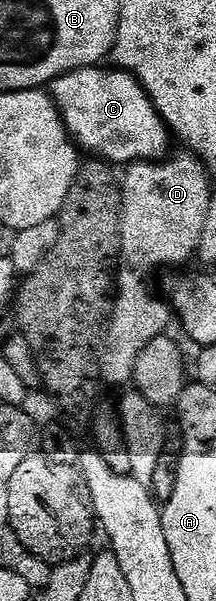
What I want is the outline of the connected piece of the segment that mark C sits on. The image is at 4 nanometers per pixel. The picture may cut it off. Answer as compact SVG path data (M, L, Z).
M116 67L105 68L76 69L64 73L62 77L57 77L51 82L51 96L61 113L62 121L65 122L66 131L84 152L86 149L87 152L93 153L89 155L113 167L118 167L117 165L128 167L135 161L156 161L164 158L170 152L171 130L157 112L149 92L141 86L141 82L132 73Z

